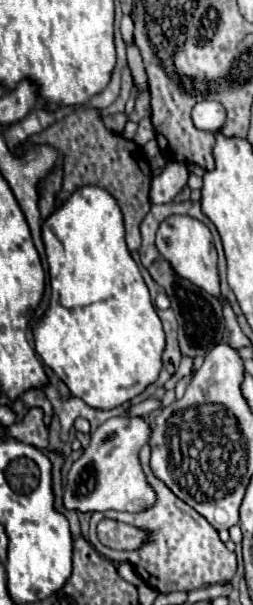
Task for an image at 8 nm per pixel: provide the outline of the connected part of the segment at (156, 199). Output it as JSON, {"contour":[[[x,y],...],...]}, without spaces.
{"contour":[[[168,163],[164,173],[152,179],[150,203],[170,203],[188,185],[188,169],[184,163]]]}

